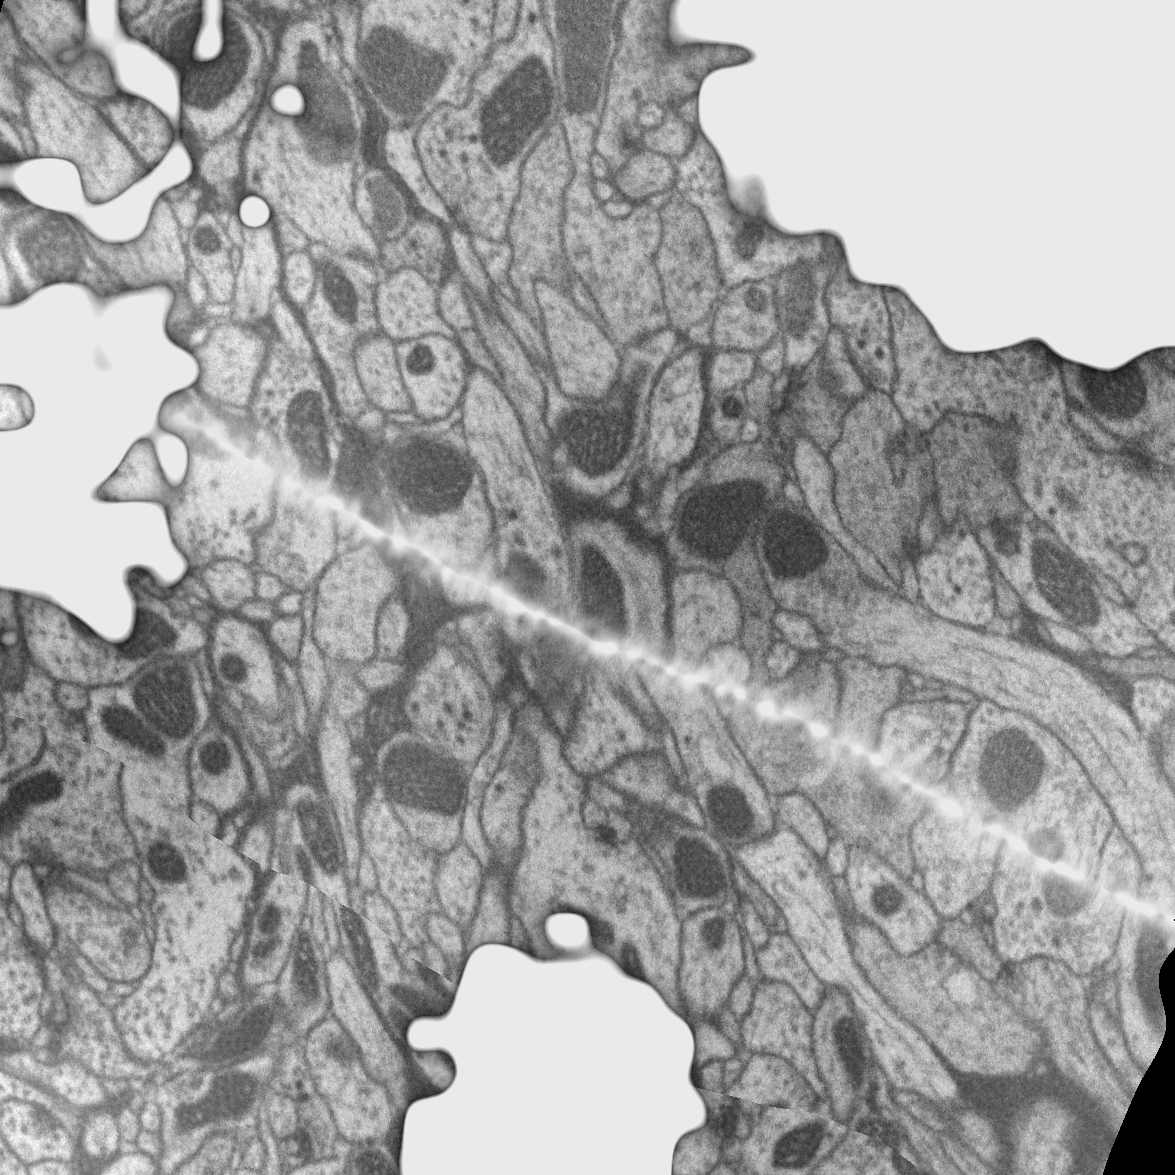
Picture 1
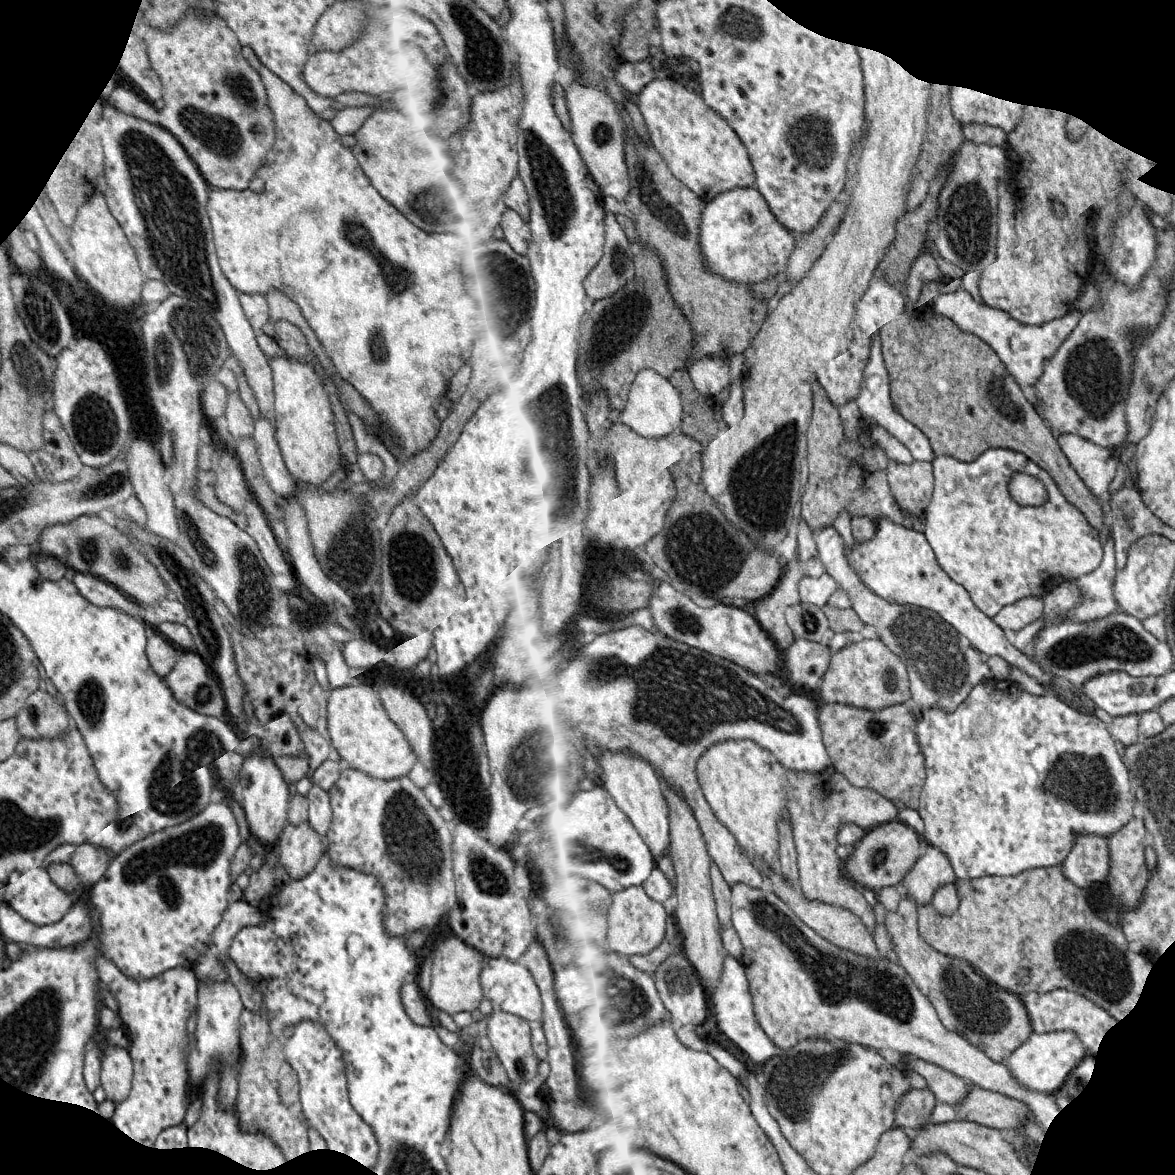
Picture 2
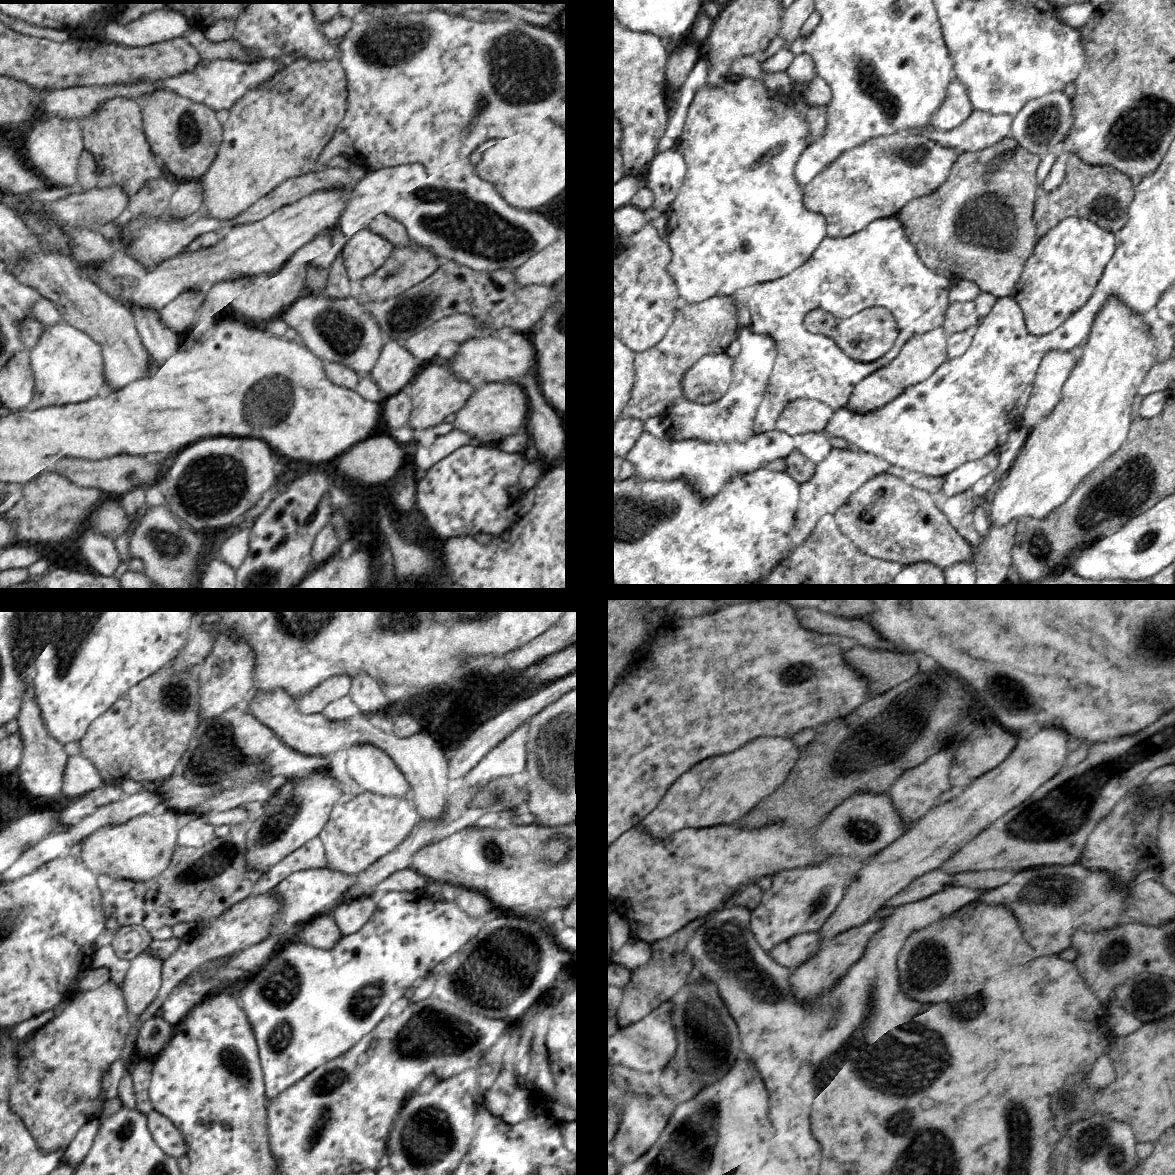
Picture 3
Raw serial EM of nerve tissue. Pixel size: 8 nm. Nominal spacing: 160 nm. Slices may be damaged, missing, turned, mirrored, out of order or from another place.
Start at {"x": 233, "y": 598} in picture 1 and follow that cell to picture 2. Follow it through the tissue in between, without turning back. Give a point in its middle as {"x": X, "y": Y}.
{"x": 300, "y": 845}

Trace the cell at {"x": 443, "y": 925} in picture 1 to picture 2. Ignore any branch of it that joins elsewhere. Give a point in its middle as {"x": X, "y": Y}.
{"x": 277, "y": 477}

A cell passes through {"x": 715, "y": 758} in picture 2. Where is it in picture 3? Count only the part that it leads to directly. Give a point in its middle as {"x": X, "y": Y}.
{"x": 275, "y": 132}

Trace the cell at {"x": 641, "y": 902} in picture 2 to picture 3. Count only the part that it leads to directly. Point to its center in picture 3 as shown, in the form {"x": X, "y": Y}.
{"x": 363, "y": 252}

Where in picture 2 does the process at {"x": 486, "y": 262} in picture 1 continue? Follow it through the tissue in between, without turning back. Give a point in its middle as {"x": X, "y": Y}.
{"x": 667, "y": 702}

